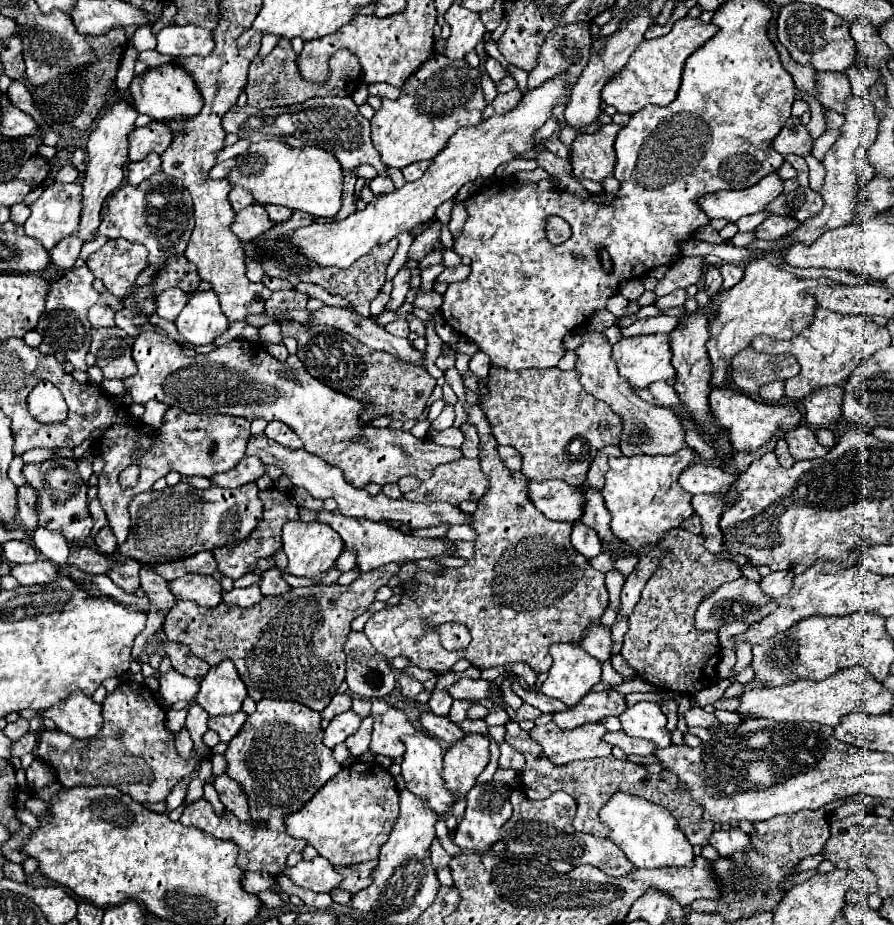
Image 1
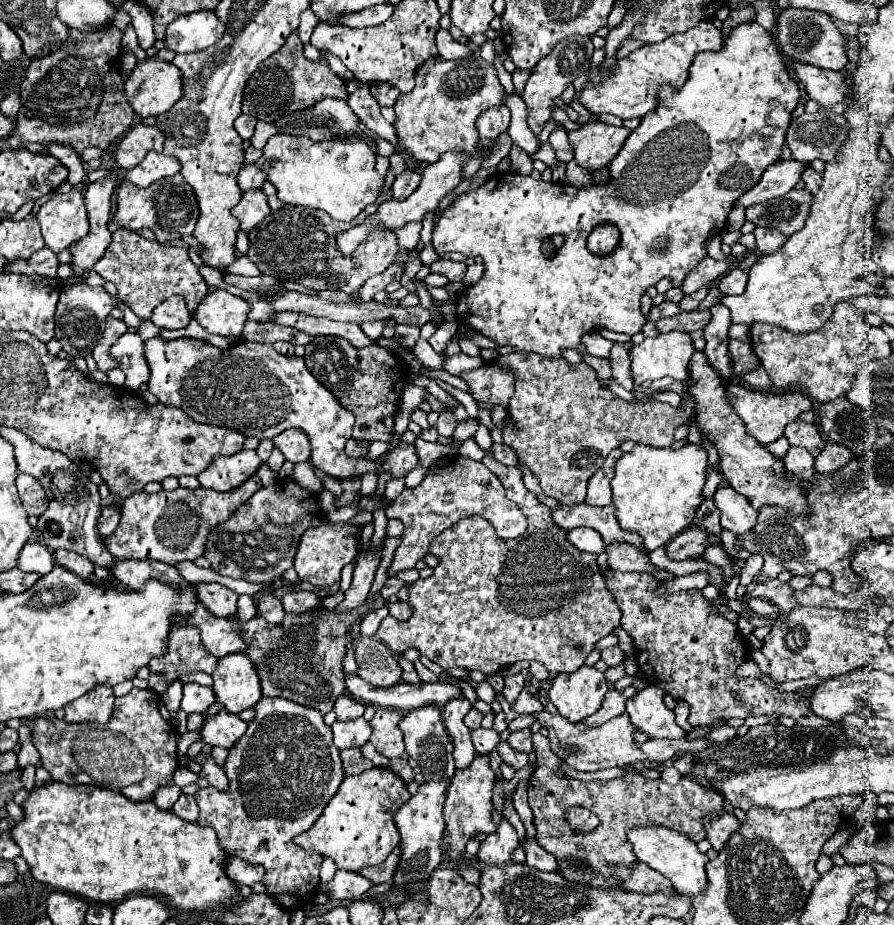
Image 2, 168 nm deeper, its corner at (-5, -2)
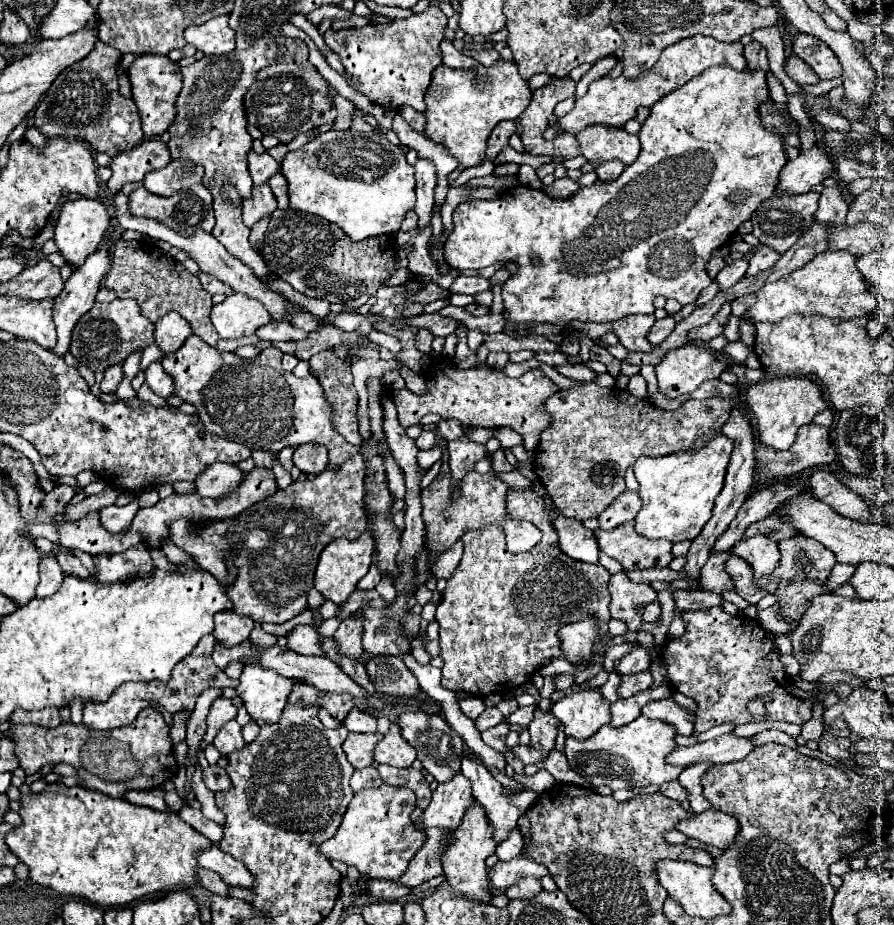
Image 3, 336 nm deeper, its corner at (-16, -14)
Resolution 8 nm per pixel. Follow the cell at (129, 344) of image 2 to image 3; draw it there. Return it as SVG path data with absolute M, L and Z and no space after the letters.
M152 362L146 370L144 370L144 376L146 376L146 384L150 386L150 390L162 398L168 398L172 396L172 378L162 370L160 362Z

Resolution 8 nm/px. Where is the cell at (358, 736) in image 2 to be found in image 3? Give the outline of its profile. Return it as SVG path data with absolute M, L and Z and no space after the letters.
M372 732L372 734L348 734L348 738L342 744L342 748L344 748L346 756L348 756L348 762L354 768L372 766L372 762L374 762L374 748L376 748L376 744L382 738L384 736L380 732Z

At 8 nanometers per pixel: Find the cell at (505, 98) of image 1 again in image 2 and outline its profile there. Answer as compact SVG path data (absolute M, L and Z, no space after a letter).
M495 106L495 108L485 110L477 120L479 142L497 140L497 136L509 128L509 118L511 118L511 114L509 114L507 106Z

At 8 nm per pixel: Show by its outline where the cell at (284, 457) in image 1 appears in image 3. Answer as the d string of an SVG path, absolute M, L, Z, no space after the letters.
M256 450L256 452L252 452L252 458L254 458L254 462L256 462L260 468L272 470L272 466L274 466L274 454L272 454L272 452Z

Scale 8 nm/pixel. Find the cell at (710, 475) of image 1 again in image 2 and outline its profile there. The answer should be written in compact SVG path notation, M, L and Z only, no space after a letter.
M731 486L719 488L715 492L715 506L721 512L721 528L733 532L735 536L741 536L749 530L753 530L753 524L757 520L757 512L745 500L745 496L737 494Z

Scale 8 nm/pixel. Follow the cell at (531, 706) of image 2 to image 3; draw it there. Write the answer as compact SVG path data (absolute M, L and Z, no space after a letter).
M536 704L526 706L526 708L518 708L514 714L510 714L506 718L506 722L510 724L520 724L520 726L528 726L534 720L534 712L536 712Z

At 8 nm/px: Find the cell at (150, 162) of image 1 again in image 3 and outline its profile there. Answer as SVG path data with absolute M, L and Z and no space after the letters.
M172 160L160 170L150 170L144 176L144 188L158 196L172 196L174 192L200 182L202 172L204 168L192 164L190 160Z

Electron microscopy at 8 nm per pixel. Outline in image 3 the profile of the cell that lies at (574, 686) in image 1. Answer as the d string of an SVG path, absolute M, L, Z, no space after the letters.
M584 688L574 694L566 694L552 706L552 714L564 724L566 736L572 736L576 740L590 738L596 734L604 724L610 722L610 700L606 700L600 692L600 688Z

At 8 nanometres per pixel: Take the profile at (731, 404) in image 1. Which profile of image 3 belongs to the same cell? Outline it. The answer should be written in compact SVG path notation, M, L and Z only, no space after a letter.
M770 378L764 382L752 384L746 390L744 402L748 410L756 416L760 442L774 450L788 450L796 440L798 428L804 424L810 424L816 414L828 408L820 388L808 378Z

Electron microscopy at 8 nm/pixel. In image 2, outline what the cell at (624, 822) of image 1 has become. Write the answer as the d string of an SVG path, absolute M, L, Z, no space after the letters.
M633 828L627 832L629 842L633 844L635 856L645 862L649 868L661 872L667 880L671 880L671 884L675 886L675 890L681 896L687 898L695 898L699 896L705 888L707 888L707 874L705 874L705 864L709 862L709 858L705 854L701 854L697 850L697 844L689 842L689 838L685 838L683 834L677 834L669 828Z

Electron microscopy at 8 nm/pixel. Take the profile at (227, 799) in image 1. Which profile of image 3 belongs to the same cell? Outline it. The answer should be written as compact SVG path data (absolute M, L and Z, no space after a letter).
M208 766L202 772L204 776L204 784L208 790L212 792L228 792L228 788L232 788L232 780L228 776L228 772L220 766Z

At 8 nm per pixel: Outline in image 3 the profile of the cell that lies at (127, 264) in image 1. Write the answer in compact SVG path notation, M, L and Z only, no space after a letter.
M118 240L112 250L112 266L104 278L104 286L114 290L118 298L134 298L150 322L158 322L162 316L166 316L172 310L180 312L190 322L194 334L200 336L204 342L208 342L216 350L232 352L234 348L250 342L250 338L248 340L220 338L210 322L212 296L202 288L200 280L194 274L190 274L168 252L152 246L150 242Z

